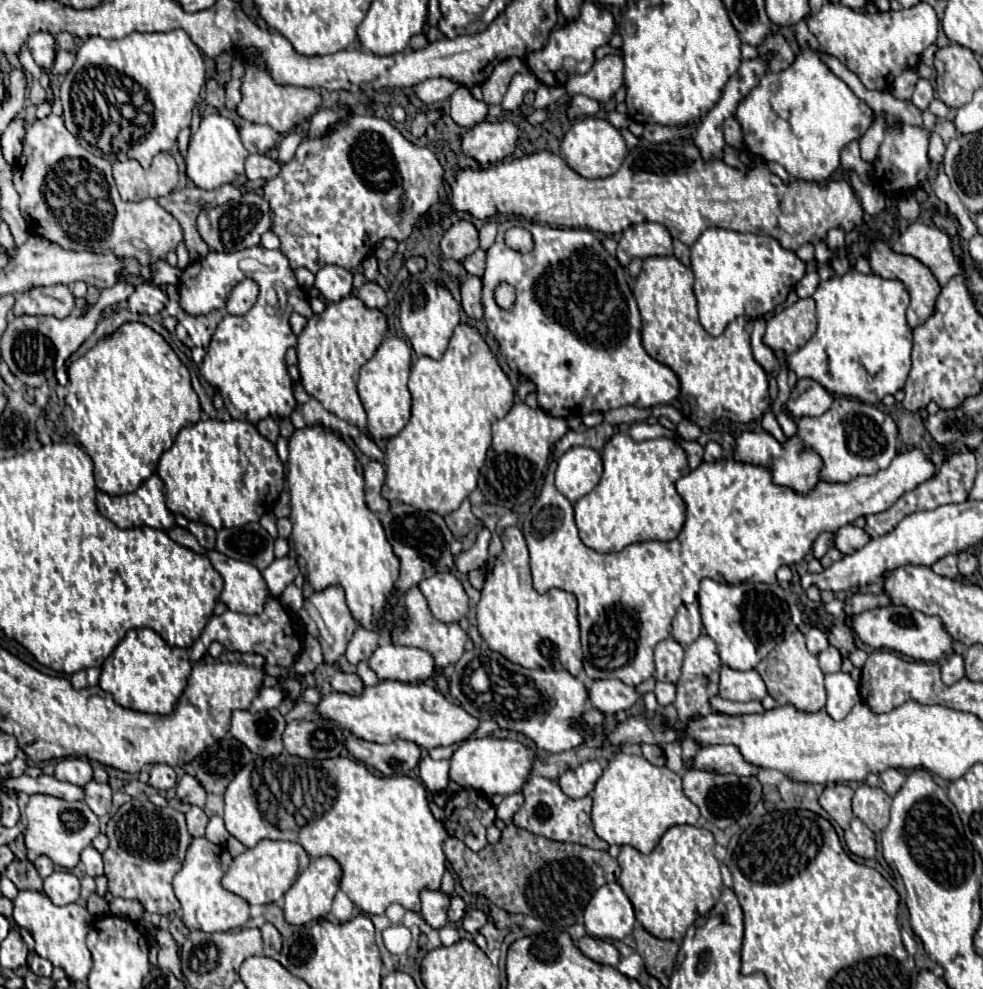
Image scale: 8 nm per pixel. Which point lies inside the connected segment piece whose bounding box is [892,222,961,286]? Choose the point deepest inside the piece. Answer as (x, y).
(928, 244)

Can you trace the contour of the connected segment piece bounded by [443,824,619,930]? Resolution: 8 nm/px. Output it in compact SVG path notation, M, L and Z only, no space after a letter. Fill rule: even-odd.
M507 824L501 830L501 840L479 852L469 850L457 838L447 838L443 850L469 894L483 894L511 914L527 914L561 930L577 922L603 882L609 884L619 876L619 864L607 852L539 838L515 824Z

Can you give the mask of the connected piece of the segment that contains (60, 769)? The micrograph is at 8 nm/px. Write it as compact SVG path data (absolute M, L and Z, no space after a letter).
M65 758L65 760L57 762L53 776L57 780L65 780L65 782L71 782L71 784L85 786L89 780L93 780L93 770L91 770L91 764L87 760Z

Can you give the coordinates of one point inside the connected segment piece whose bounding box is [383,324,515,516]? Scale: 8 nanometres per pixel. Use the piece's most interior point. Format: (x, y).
(433, 463)

